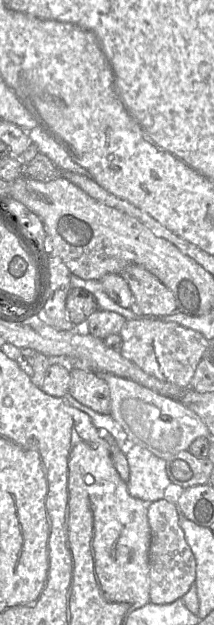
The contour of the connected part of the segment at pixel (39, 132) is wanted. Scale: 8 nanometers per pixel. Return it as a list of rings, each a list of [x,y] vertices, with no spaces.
[[[37,125],[27,132],[32,143],[37,145],[38,151],[46,155],[61,172],[75,172],[88,176],[88,171],[76,163],[65,147],[42,127]]]

